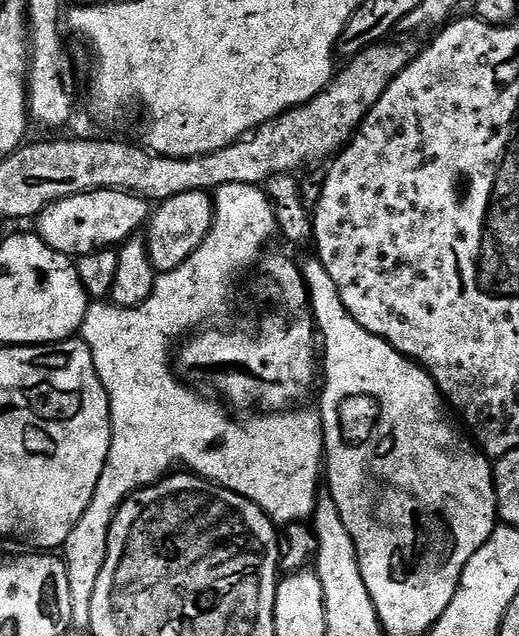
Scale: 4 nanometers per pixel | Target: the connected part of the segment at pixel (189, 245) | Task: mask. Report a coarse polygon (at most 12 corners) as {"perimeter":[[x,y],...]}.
{"perimeter":[[186,191],[159,202],[146,225],[157,274],[206,239],[214,201]]}

